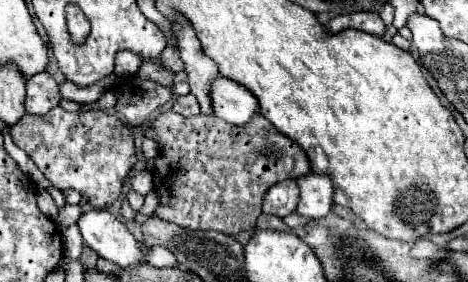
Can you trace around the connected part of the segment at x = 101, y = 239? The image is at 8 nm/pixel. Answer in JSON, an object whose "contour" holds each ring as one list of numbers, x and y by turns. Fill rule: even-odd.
{"contour":[[86,210,78,218,78,228,84,242,102,258,118,264,132,266,144,262,142,242,138,242,126,226,116,220,108,210]]}

